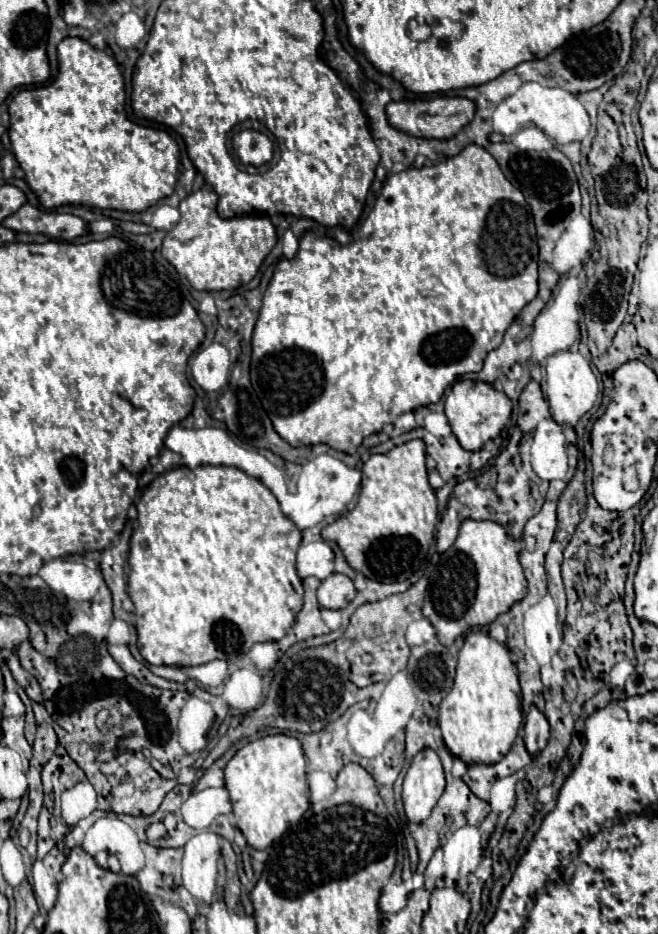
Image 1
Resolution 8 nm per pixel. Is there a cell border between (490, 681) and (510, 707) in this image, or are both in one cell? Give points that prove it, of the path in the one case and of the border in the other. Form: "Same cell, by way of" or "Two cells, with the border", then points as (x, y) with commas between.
Same cell, by way of (496, 698)

